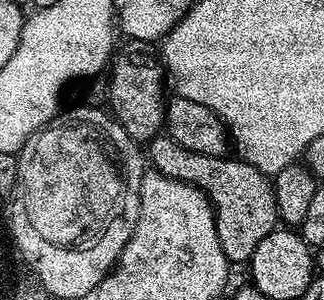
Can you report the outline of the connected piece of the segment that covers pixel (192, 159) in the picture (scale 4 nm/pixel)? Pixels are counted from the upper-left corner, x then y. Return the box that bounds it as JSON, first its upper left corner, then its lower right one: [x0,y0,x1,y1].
[147,135,279,262]

